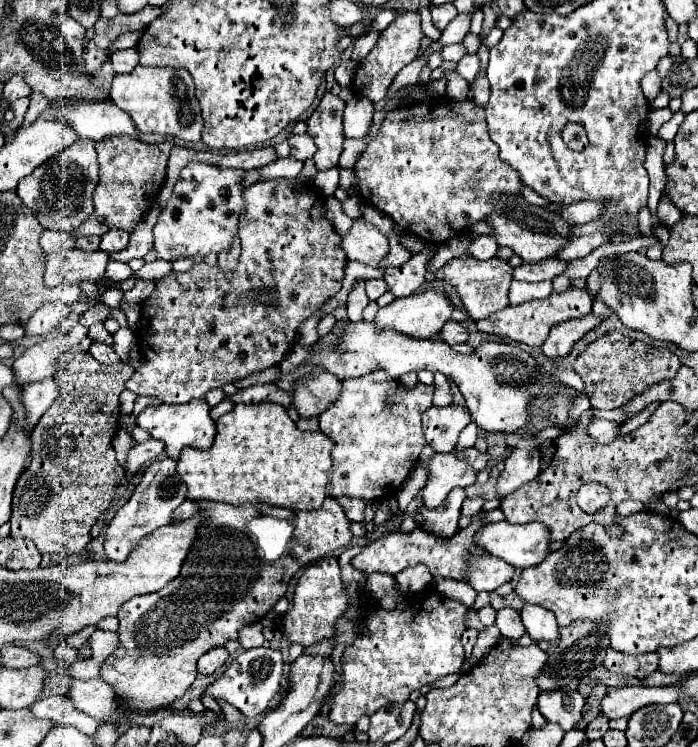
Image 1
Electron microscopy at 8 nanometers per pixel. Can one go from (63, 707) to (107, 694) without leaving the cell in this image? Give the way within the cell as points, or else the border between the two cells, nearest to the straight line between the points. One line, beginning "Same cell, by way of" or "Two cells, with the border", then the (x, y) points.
Two cells, with the border (69, 696), (77, 710), (86, 713), (86, 715), (94, 719), (101, 720)

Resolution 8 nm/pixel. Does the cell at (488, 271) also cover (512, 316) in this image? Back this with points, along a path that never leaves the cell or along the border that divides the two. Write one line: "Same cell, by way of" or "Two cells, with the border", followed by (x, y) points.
Two cells, with the border (476, 321), (485, 319), (509, 306)

